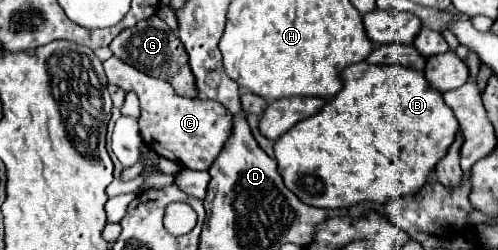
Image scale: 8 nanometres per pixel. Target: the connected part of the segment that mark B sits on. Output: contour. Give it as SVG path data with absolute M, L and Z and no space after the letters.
M368 62L352 64L352 66L348 66L342 72L342 80L344 80L344 88L340 90L340 94L336 94L334 98L330 98L318 114L314 114L314 116L310 116L310 118L306 118L302 122L298 122L286 134L282 134L282 138L276 140L276 144L274 144L274 156L276 156L278 172L282 174L286 188L292 190L304 204L318 206L318 208L344 208L344 206L354 206L354 204L360 204L360 202L386 204L390 200L400 198L400 196L408 196L408 194L414 194L416 190L420 190L420 186L424 186L424 182L426 182L426 176L434 170L434 166L438 164L438 160L444 158L446 150L450 148L450 144L454 142L454 136L458 132L458 122L456 122L452 110L444 104L442 94L428 84L428 80L424 78L422 72L408 70L408 68L398 65L368 64Z

